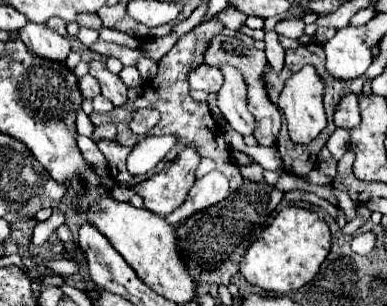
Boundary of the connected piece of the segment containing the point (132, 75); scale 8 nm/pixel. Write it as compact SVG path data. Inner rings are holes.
M125 66L125 68L119 72L119 76L121 76L121 80L123 80L129 88L135 88L135 86L141 84L141 76L139 76L139 72L137 72L135 66Z

